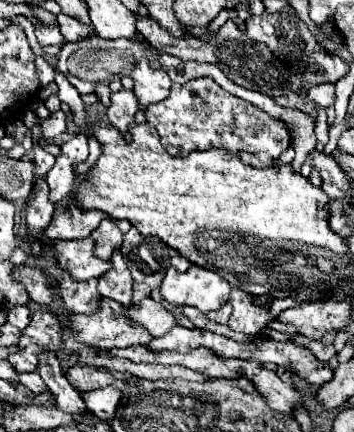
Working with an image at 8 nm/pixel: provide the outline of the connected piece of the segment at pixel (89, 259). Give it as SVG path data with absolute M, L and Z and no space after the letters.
M82 238L82 240L54 240L52 242L56 254L58 266L68 272L74 280L90 280L102 276L106 270L110 270L110 262L100 260L94 256L94 240Z

